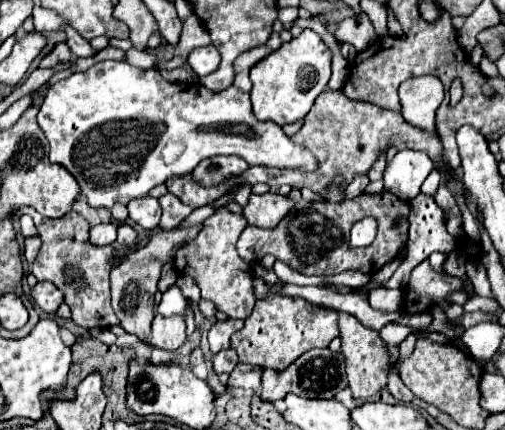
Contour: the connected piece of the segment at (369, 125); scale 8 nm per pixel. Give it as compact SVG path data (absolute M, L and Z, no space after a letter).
M325 91L315 99L313 109L305 117L303 129L297 135L293 135L293 141L307 145L311 149L311 153L319 159L319 169L315 173L285 171L285 169L273 169L273 167L249 167L243 175L239 175L235 179L227 179L227 183L219 183L219 187L199 187L199 183L195 183L187 175L187 177L171 177L171 179L167 179L167 189L169 189L169 193L177 195L183 203L187 203L193 209L217 201L223 193L227 193L227 191L231 191L235 187L255 185L255 183L267 183L269 187L279 187L283 183L289 183L295 189L309 187L315 193L325 193L327 185L337 175L343 175L345 183L349 185L353 181L355 173L367 173L371 169L371 165L375 163L375 159L379 157L379 153L387 151L387 147L393 145L397 149L425 151L431 157L435 169L443 173L451 193L455 193L459 197L467 195L467 189L463 187L463 181L459 179L459 173L455 169L451 169L451 165L447 163L447 159L443 155L443 143L441 143L437 131L423 131L419 127L413 127L401 117L401 113L381 109L381 107L377 107L373 103L351 101L341 91Z

